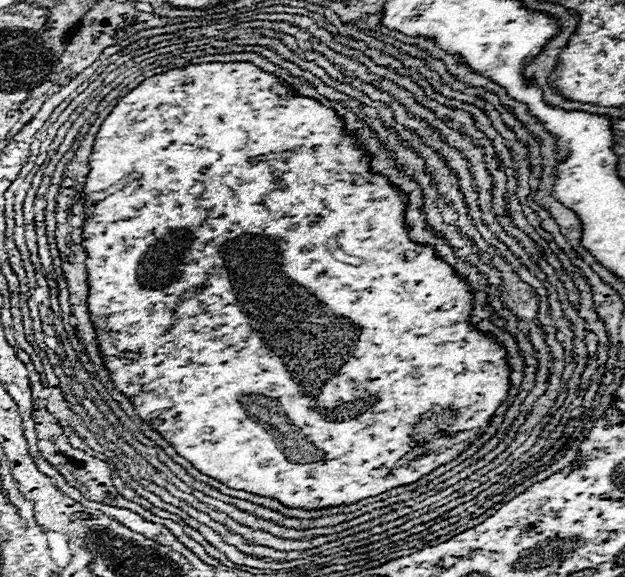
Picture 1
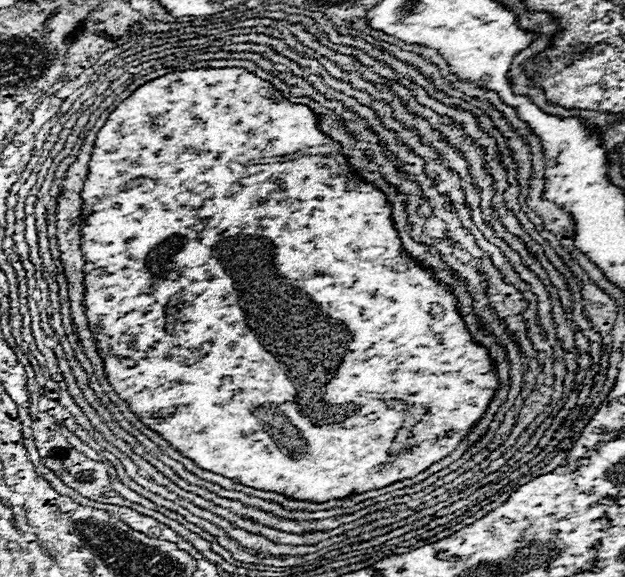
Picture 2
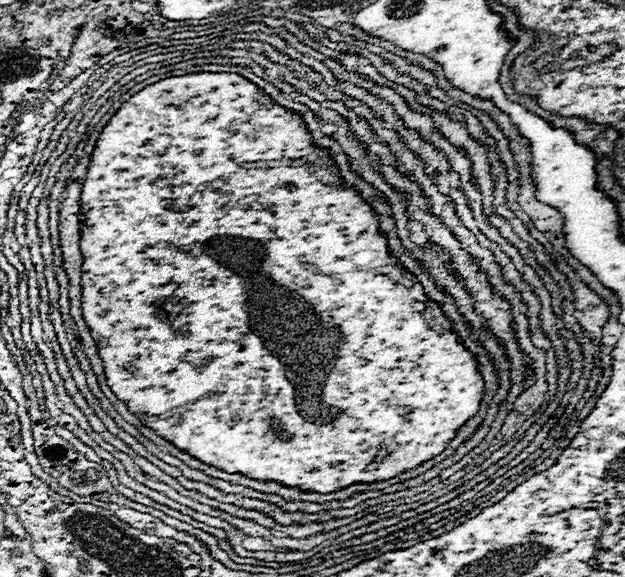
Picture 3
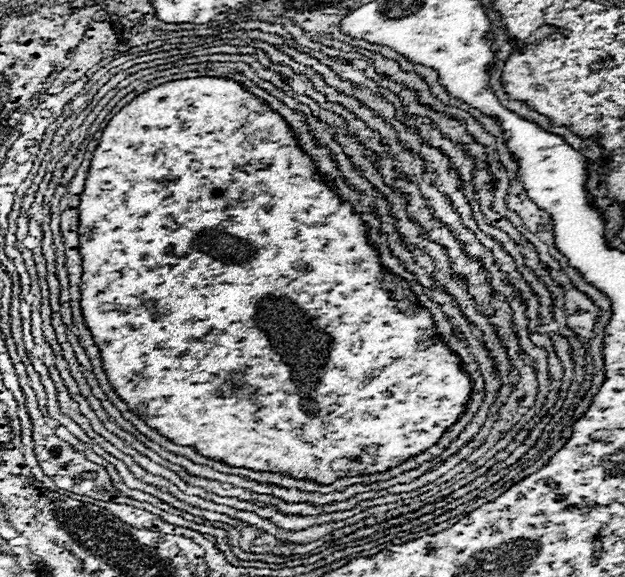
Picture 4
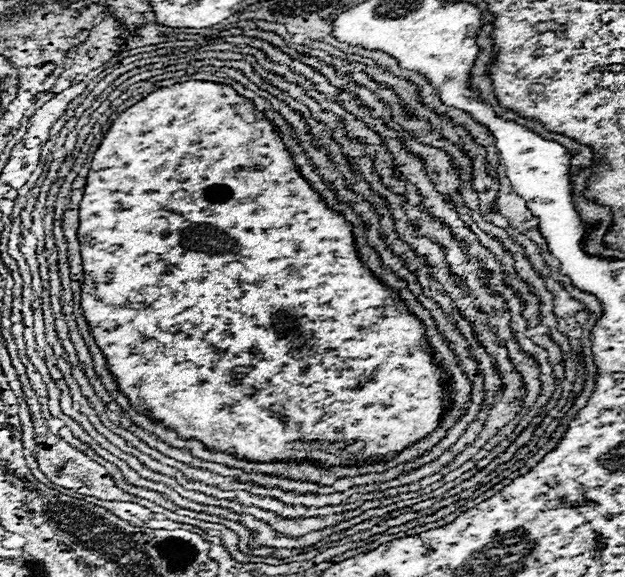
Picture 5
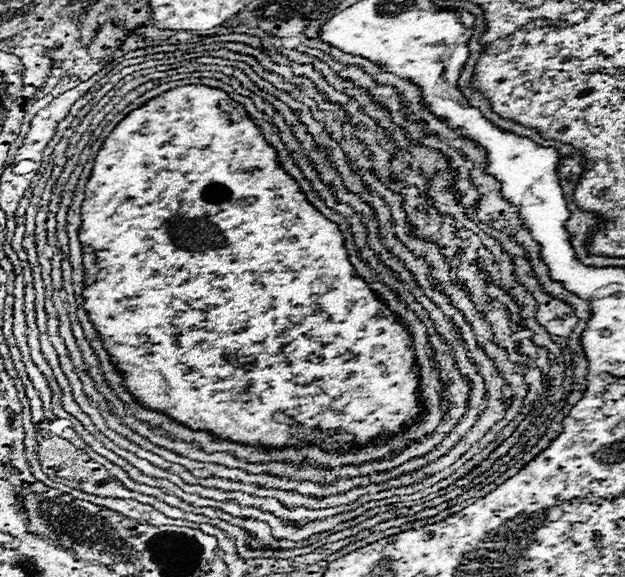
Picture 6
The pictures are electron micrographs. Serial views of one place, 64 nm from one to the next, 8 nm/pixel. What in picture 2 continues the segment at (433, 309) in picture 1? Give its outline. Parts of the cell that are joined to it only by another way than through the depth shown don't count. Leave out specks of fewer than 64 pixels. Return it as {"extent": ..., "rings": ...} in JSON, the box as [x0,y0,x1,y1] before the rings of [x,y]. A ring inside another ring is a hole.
{"extent":[82,68,498,502],"rings":[[[244,68],[172,72],[140,86],[128,96],[98,132],[82,188],[82,214],[84,310],[104,360],[106,378],[114,392],[150,430],[158,432],[182,456],[194,460],[196,466],[204,470],[246,486],[314,502],[346,498],[352,492],[378,490],[392,482],[412,478],[448,456],[470,426],[486,412],[498,388],[498,376],[492,374],[492,360],[486,348],[474,344],[466,332],[454,296],[402,252],[384,194],[372,184],[362,182],[360,176],[350,174],[340,144],[318,130],[314,112],[308,106],[290,104],[268,82]],[[292,130],[302,130],[302,136],[312,136],[316,154],[272,166],[240,164],[272,156],[288,158],[288,152],[280,148],[284,146],[284,138],[270,138],[270,134],[292,134]]]}

